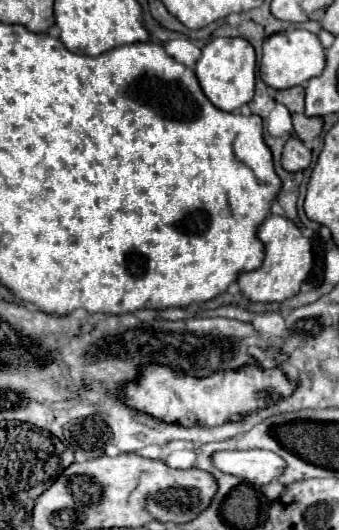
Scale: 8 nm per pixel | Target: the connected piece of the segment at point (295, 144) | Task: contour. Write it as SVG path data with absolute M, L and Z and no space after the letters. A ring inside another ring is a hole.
M290 138L286 142L284 152L282 152L282 166L284 166L284 170L288 170L288 172L306 170L310 166L310 160L312 160L310 150L298 138Z

